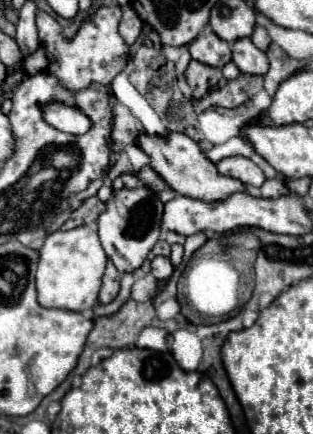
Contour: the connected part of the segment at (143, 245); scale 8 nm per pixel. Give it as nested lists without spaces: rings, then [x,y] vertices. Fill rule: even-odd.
[[[146,185],[112,191],[112,197],[104,203],[104,211],[100,213],[96,223],[98,223],[100,243],[120,273],[134,271],[144,263],[150,249],[156,245],[156,241],[162,235],[160,227],[162,211],[164,211],[164,201],[156,191],[148,189]]]

